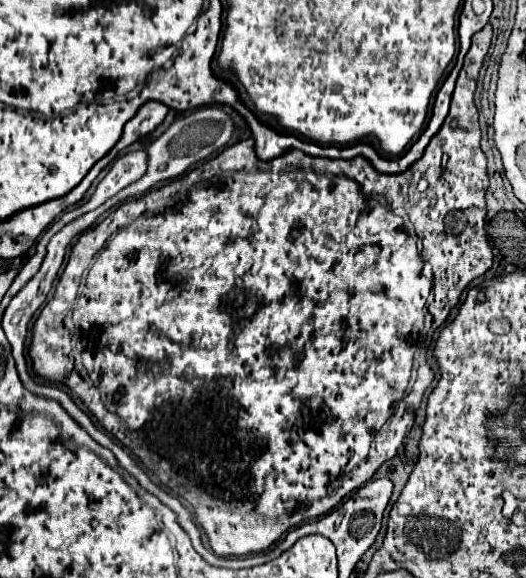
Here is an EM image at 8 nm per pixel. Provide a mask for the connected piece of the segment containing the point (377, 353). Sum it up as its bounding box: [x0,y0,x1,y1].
[29,25,493,557]

